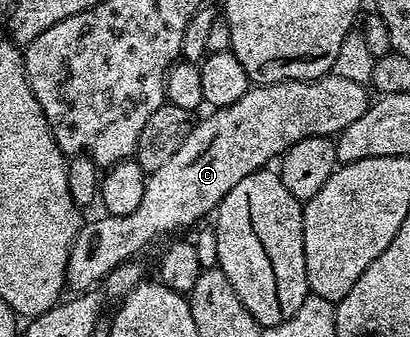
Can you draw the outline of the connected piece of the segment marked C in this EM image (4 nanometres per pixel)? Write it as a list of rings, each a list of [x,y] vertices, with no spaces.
[[[332,72],[322,74],[312,82],[274,82],[268,86],[255,84],[248,88],[241,100],[212,109],[208,118],[203,118],[200,122],[198,119],[192,125],[181,148],[177,148],[177,152],[173,152],[173,156],[169,156],[169,160],[161,164],[157,172],[147,175],[145,196],[141,196],[141,204],[137,204],[136,211],[129,216],[107,214],[103,218],[95,218],[92,222],[84,221],[80,225],[73,240],[73,248],[69,252],[67,286],[75,292],[86,292],[98,287],[109,272],[134,259],[138,250],[145,249],[147,242],[162,234],[171,234],[174,230],[202,223],[206,219],[203,217],[207,213],[208,217],[218,207],[219,201],[230,192],[233,184],[241,184],[245,176],[264,169],[271,161],[274,163],[293,144],[297,144],[297,140],[305,140],[309,136],[338,136],[367,110],[367,94],[369,95],[369,90],[364,83],[345,80],[345,76],[337,76]]]

